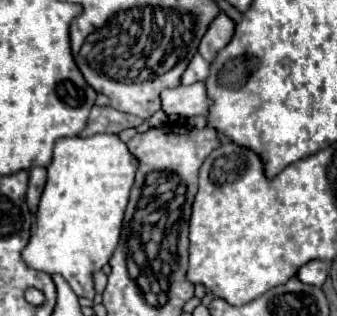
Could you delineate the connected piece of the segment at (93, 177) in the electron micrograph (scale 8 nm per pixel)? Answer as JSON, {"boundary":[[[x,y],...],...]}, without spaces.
{"boundary":[[[96,134],[90,138],[60,138],[54,146],[54,158],[48,166],[46,188],[40,198],[36,226],[32,228],[32,236],[28,246],[22,252],[24,262],[46,274],[62,274],[72,290],[82,298],[94,298],[94,272],[98,272],[104,264],[108,264],[114,248],[120,240],[124,208],[128,204],[130,188],[134,184],[134,174],[138,168],[138,160],[130,154],[126,144],[116,134]]]}

